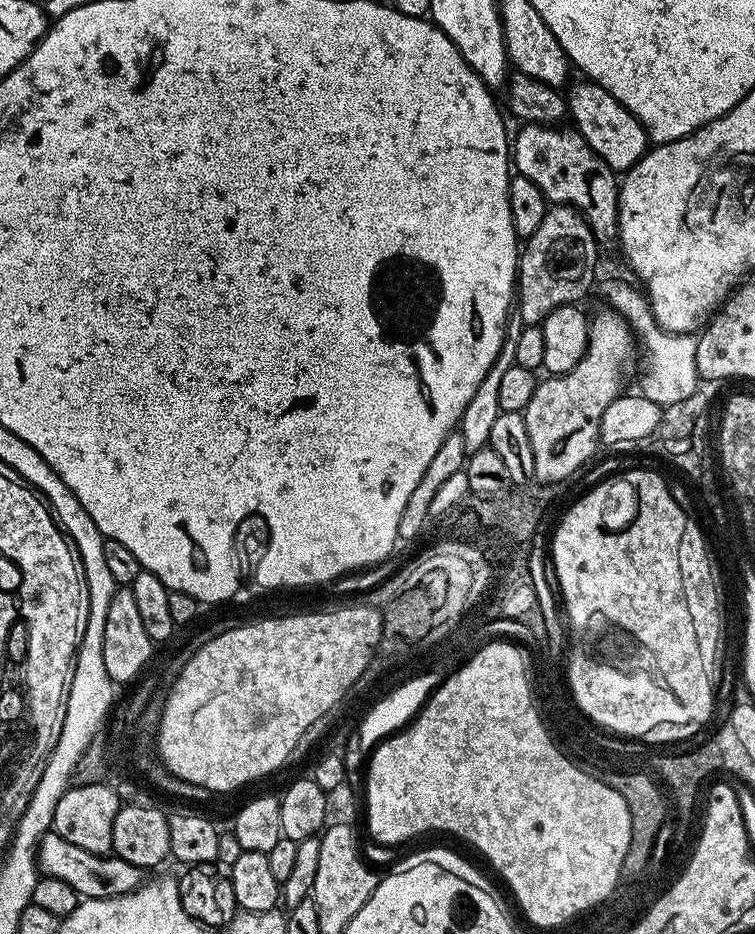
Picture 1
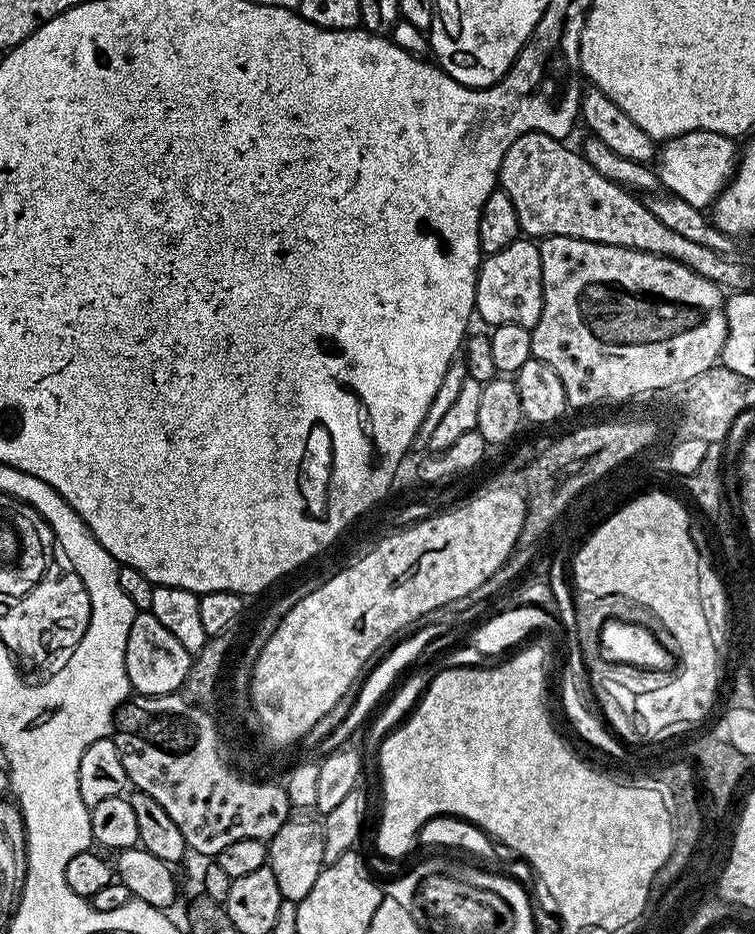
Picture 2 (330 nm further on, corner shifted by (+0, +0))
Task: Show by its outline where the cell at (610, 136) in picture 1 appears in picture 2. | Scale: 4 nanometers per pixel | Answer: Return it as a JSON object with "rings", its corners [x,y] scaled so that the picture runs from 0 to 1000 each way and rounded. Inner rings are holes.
{"rings":[[[919,139],[893,146],[873,155],[872,166],[866,171],[866,183],[875,198],[889,209],[917,222],[932,225],[947,215],[971,187],[977,175],[975,154],[976,151],[971,147],[940,139]]]}

